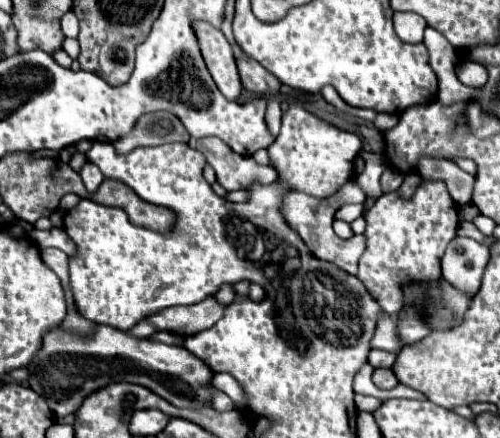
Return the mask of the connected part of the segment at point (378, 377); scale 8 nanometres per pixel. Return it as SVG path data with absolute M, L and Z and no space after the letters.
M375 369L373 371L373 383L379 389L393 389L399 381L397 381L397 377L395 377L395 373L391 369Z

